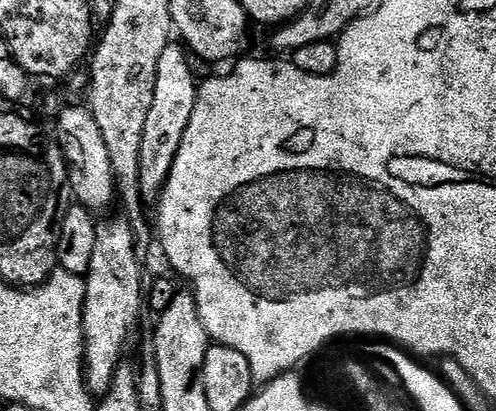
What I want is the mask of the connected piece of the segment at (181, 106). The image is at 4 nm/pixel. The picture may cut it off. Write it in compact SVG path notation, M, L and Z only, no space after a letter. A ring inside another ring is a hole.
M171 43L164 47L160 63L156 66L152 111L148 111L140 142L140 191L146 203L157 202L165 194L166 184L172 175L172 163L176 163L176 155L180 155L180 143L184 143L184 131L188 131L188 123L192 123L192 111L198 102L199 82L194 81L194 69L190 61L191 54L181 44Z

